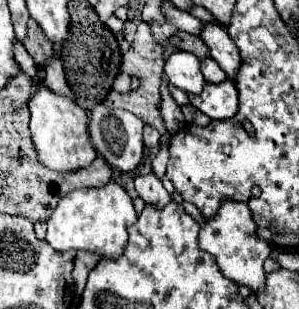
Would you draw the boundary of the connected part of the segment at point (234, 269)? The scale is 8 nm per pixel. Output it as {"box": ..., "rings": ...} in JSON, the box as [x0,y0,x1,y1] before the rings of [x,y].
{"box":[198,199,272,293],"rings":[[[232,199],[224,201],[220,205],[220,211],[216,211],[216,215],[212,219],[204,221],[204,225],[200,227],[198,247],[200,247],[200,251],[206,251],[206,253],[210,253],[216,259],[220,271],[228,279],[236,281],[238,285],[250,287],[254,293],[260,287],[264,287],[266,279],[264,279],[262,265],[270,257],[272,245],[268,241],[262,241],[256,235],[256,225],[252,221],[250,209],[244,203],[234,203]]]}

